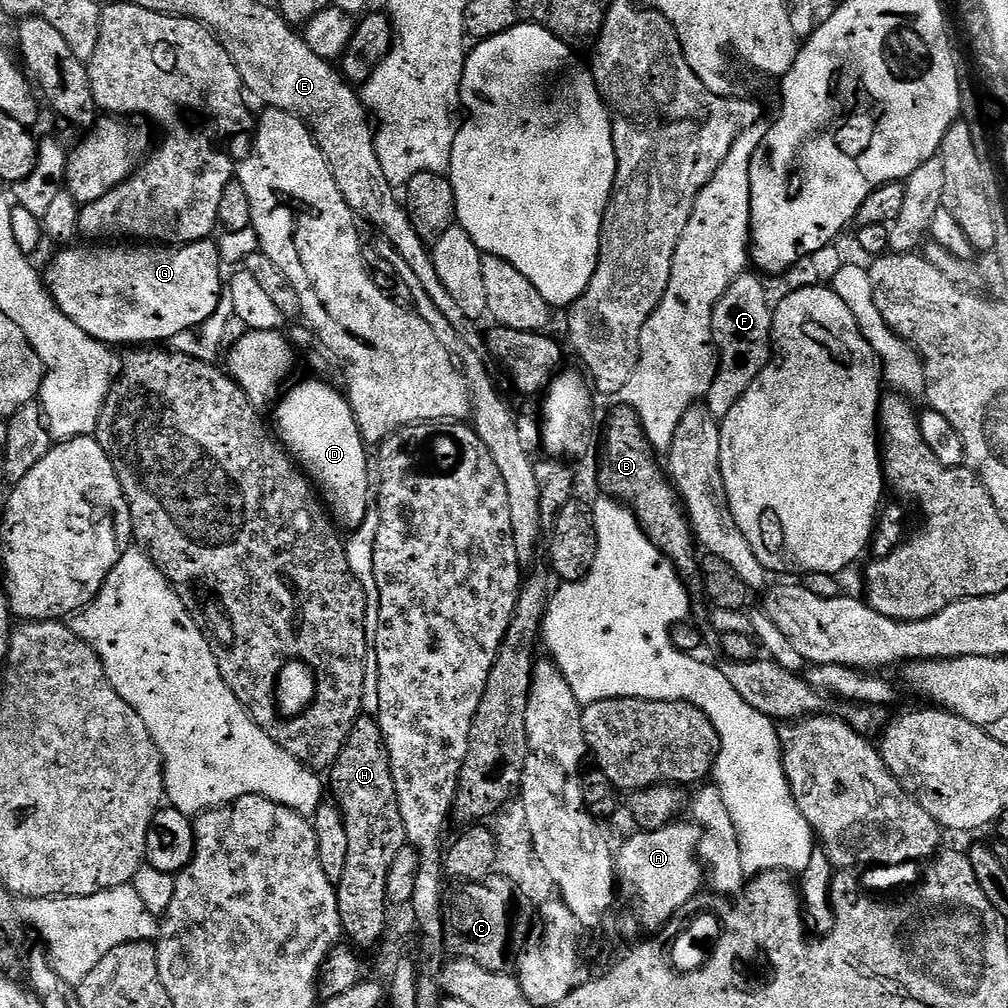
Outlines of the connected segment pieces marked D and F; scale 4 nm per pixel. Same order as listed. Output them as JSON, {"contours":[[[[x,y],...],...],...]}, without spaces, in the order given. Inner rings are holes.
{"contours":[[[[304,380],[301,384],[290,388],[279,397],[275,405],[275,408],[277,407],[276,428],[281,436],[279,439],[283,447],[294,457],[295,463],[318,485],[319,495],[330,509],[333,521],[340,526],[345,524],[348,530],[356,529],[366,518],[366,494],[370,487],[368,452],[364,449],[363,438],[360,437],[361,421],[352,405],[349,404],[347,395],[343,391],[335,392],[330,385],[323,384],[320,380]]],[[[745,272],[728,288],[726,294],[715,304],[711,315],[711,338],[713,348],[717,352],[717,369],[715,380],[706,397],[706,407],[717,420],[723,419],[733,409],[735,402],[749,389],[751,382],[766,367],[771,360],[771,334],[773,309],[766,303],[764,282],[759,275]]]]}

